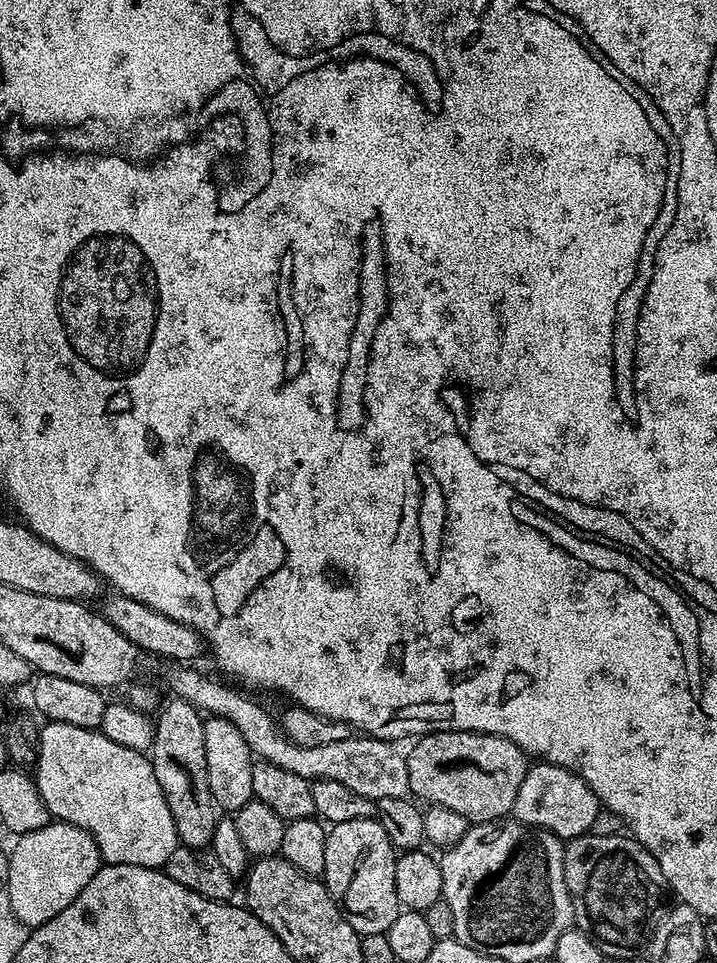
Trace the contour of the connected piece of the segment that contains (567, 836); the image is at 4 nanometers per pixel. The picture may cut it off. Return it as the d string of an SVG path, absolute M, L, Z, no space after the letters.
M536 762L529 767L526 778L522 778L522 786L518 786L518 798L514 798L511 815L523 824L545 828L567 842L589 835L594 818L598 818L601 811L600 800L583 778L562 766Z

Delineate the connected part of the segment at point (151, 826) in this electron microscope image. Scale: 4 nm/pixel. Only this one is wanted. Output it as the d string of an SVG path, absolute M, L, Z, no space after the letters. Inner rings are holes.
M48 722L39 729L39 752L34 765L34 779L38 786L38 794L42 794L42 802L46 802L49 817L65 824L73 824L84 828L94 838L104 864L125 864L126 866L146 866L163 869L164 863L174 854L178 846L174 818L170 814L170 806L166 806L166 798L162 794L162 786L158 786L158 778L154 778L151 759L143 752L126 750L126 746L118 746L118 742L110 742L102 733L94 728L70 726L66 722Z

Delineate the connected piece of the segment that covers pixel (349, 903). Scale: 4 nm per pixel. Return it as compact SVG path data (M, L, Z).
M358 818L338 822L328 828L326 866L322 873L328 892L340 905L346 922L361 937L390 930L394 918L402 911L398 890L394 886L397 849L392 847L386 830L375 818Z

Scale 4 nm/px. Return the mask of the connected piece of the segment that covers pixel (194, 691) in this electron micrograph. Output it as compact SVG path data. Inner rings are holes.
M176 662L171 665L172 669L168 672L168 688L173 697L178 700L190 702L201 713L208 716L221 716L230 722L234 722L234 726L238 726L238 731L242 734L242 738L246 738L246 746L250 746L253 757L265 760L266 762L274 762L274 766L282 766L282 770L290 770L290 774L298 774L308 781L314 780L330 780L332 782L342 782L342 786L349 787L357 794L362 794L362 798L370 798L378 801L382 798L402 798L408 796L408 787L410 786L410 778L408 777L408 762L403 751L399 752L399 747L393 746L387 740L374 740L370 736L363 734L354 734L346 742L330 742L327 746L298 746L294 741L289 740L283 728L280 727L277 717L271 716L262 705L256 700L251 700L248 696L243 696L239 692L239 687L233 686L231 683L225 682L223 679L211 680L204 672L192 668L191 663Z

